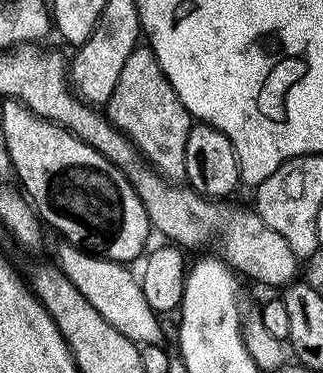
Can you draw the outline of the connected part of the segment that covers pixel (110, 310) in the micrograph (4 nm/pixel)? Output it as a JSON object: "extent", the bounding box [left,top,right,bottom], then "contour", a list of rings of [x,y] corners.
{"extent":[56,245,163,347],"contour":[[[62,245],[56,258],[56,266],[84,293],[88,305],[108,321],[108,325],[115,327],[124,337],[134,343],[147,347],[156,347],[163,342],[162,323],[159,312],[151,309],[148,301],[144,301],[141,282],[130,272],[129,266],[113,263],[111,259],[104,259],[100,255],[91,253],[78,245]]]}

